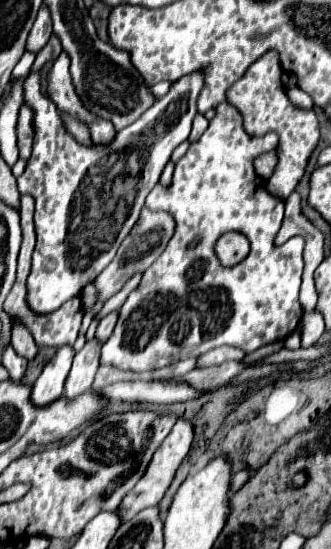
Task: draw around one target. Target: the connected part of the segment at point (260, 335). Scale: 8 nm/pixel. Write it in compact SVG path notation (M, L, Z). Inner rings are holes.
M221 102L215 112L217 114L209 122L209 128L203 132L203 136L193 142L187 154L175 164L171 184L157 184L147 196L145 206L151 210L167 210L175 218L177 228L165 252L143 272L141 284L129 294L129 298L121 306L119 322L111 338L103 344L101 364L111 364L121 370L155 370L191 356L201 356L221 346L221 342L231 342L235 348L241 348L245 354L251 354L265 344L285 340L301 322L303 310L299 304L299 286L303 272L305 240L301 236L295 236L283 246L273 244L273 238L279 232L283 220L283 202L281 198L269 194L269 190L265 188L265 180L261 180L259 188L259 178L253 170L253 158L277 148L279 136L275 132L269 132L261 138L249 136L243 130L239 110L235 110L235 106L231 106L229 102ZM225 232L241 232L249 238L251 244L249 256L233 268L221 266L215 254L215 242ZM191 240L199 240L199 244L195 248L189 248ZM159 296L163 302L169 302L167 310L163 312L157 304Z

